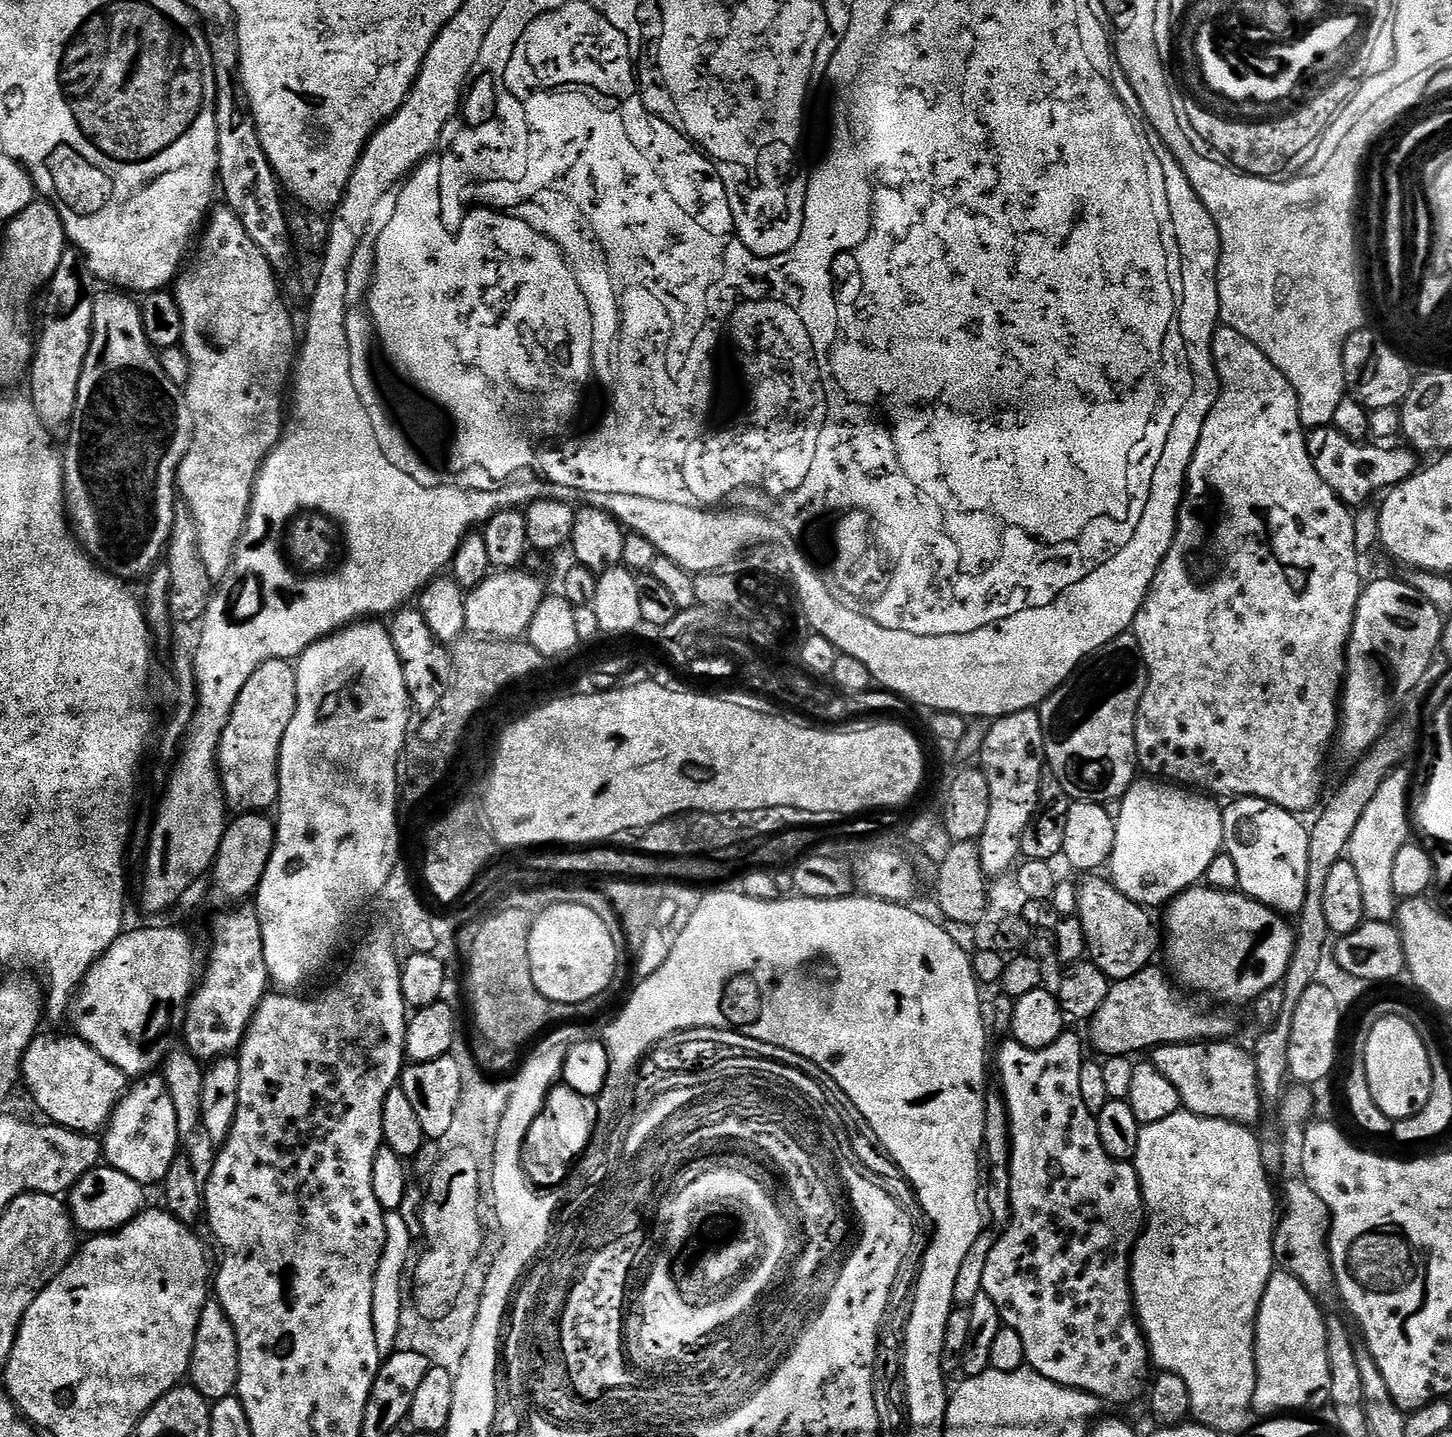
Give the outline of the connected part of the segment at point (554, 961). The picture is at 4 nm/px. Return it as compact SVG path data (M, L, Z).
M552 905L537 913L528 932L528 945L534 986L554 1002L586 1002L606 991L614 978L618 962L614 941L606 923L584 905Z

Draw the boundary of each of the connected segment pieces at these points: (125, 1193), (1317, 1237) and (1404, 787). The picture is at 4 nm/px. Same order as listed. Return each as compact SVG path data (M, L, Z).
M97 1166L72 1187L66 1203L72 1213L72 1223L81 1233L107 1234L125 1228L139 1212L145 1211L144 1192L145 1185L134 1182L130 1174L122 1174L117 1168Z
M1303 1178L1288 1180L1282 1192L1282 1211L1276 1221L1276 1232L1272 1235L1272 1255L1283 1271L1290 1273L1310 1294L1317 1298L1333 1295L1336 1275L1332 1269L1332 1258L1328 1254L1330 1217L1326 1202L1314 1194L1314 1190Z
M1397 766L1389 772L1386 782L1378 786L1378 794L1370 798L1366 814L1358 818L1354 834L1348 843L1346 858L1358 874L1362 889L1362 906L1368 920L1391 924L1396 919L1398 897L1394 890L1394 858L1402 846L1409 843L1410 836L1410 779L1404 766Z

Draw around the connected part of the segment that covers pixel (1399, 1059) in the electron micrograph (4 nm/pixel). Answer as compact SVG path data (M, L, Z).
M1397 1016L1382 1017L1371 1021L1368 1033L1363 1037L1366 1042L1364 1061L1366 1062L1366 1078L1370 1082L1370 1094L1374 1094L1374 1102L1378 1102L1378 1110L1391 1120L1398 1121L1410 1118L1426 1106L1426 1098L1430 1098L1432 1085L1432 1067L1430 1054L1414 1026L1406 1018Z

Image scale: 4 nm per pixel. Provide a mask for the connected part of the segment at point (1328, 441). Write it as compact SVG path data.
M1327 427L1315 429L1308 436L1308 453L1318 470L1318 474L1322 478L1322 482L1326 482L1326 486L1330 486L1330 490L1334 490L1337 496L1349 506L1367 505L1372 500L1370 498L1375 492L1381 491L1380 493L1383 493L1389 488L1395 488L1402 481L1409 480L1417 471L1416 459L1418 459L1418 456L1415 451L1409 450L1407 447L1404 447L1405 449L1386 447L1390 446L1381 446L1376 442L1357 442L1351 440L1340 432L1329 430Z

